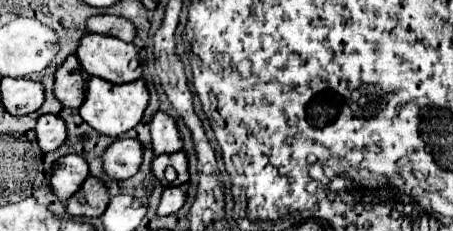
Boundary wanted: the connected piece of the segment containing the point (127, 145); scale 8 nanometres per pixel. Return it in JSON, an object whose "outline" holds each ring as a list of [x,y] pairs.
{"outline":[[[117,139],[103,153],[103,167],[111,179],[133,177],[143,163],[143,145],[137,139]]]}

